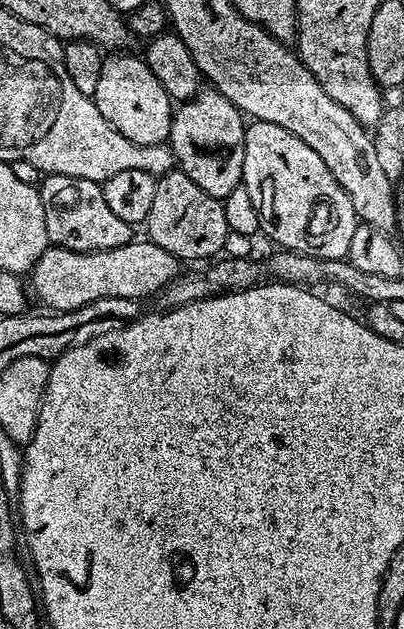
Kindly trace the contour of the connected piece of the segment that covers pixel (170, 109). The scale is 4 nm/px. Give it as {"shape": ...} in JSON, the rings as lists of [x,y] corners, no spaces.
{"shape":[[[125,51],[106,56],[101,62],[99,84],[92,98],[95,107],[99,107],[99,115],[103,115],[119,135],[131,139],[131,143],[164,145],[168,142],[175,105],[167,91],[163,91],[163,83],[155,79],[151,67],[147,67],[140,56],[128,57]]]}

